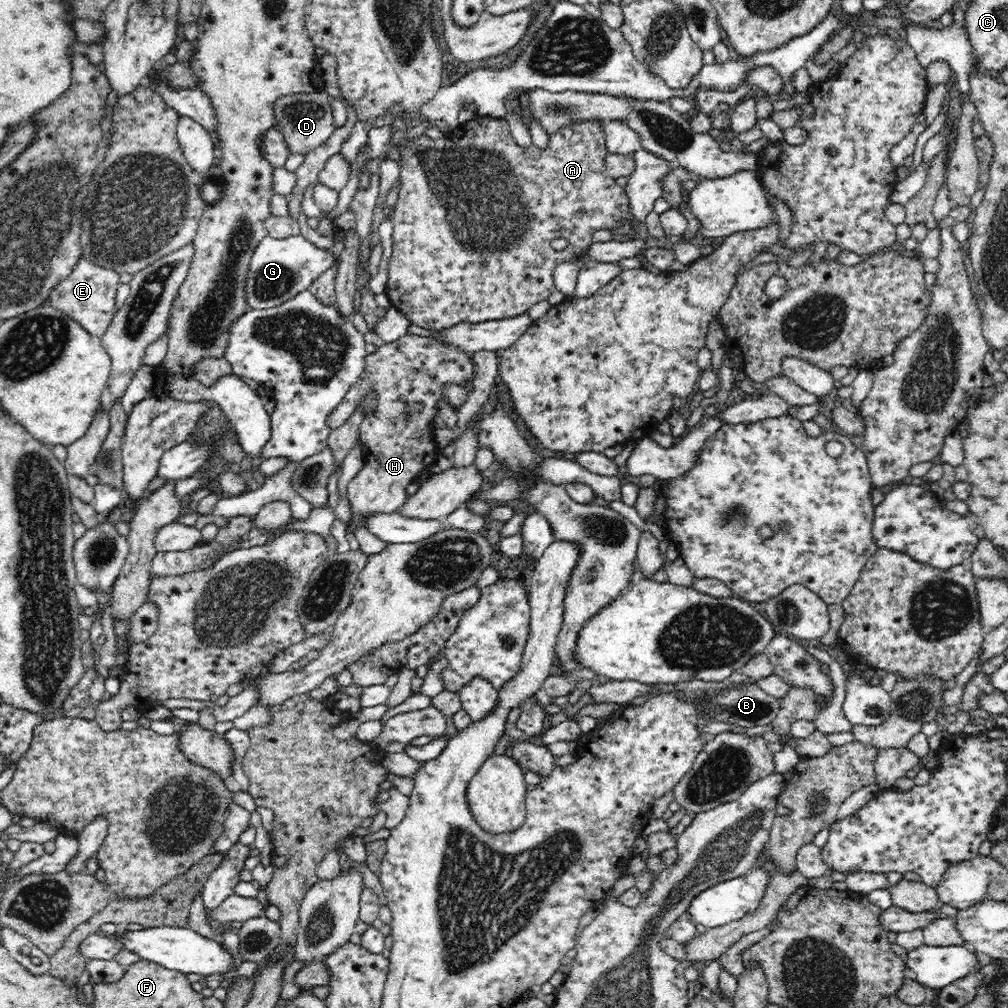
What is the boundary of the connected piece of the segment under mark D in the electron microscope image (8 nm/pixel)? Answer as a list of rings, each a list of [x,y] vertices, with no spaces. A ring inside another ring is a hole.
[[[322,89],[312,93],[287,94],[274,101],[276,129],[282,133],[291,155],[306,156],[333,136],[336,129],[330,101],[331,96]]]

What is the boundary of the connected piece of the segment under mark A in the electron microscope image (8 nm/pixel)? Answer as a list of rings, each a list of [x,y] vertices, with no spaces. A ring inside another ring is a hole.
[[[476,116],[470,122],[470,140],[468,142],[456,140],[456,150],[453,153],[445,148],[444,139],[433,141],[427,136],[420,136],[417,139],[405,140],[406,146],[397,162],[400,166],[400,191],[392,213],[393,250],[392,257],[389,259],[388,280],[384,292],[391,306],[407,316],[411,324],[426,330],[441,331],[462,322],[478,324],[482,321],[502,320],[524,314],[534,304],[547,300],[548,296],[555,291],[553,272],[559,264],[574,262],[588,254],[588,248],[593,244],[595,230],[617,228],[622,222],[632,224],[633,216],[628,195],[624,188],[616,184],[616,179],[605,170],[605,158],[609,151],[606,147],[603,123],[592,120],[575,121],[558,133],[548,136],[549,144],[546,149],[540,149],[534,145],[523,149],[514,142],[505,119]],[[556,238],[565,238],[568,241],[568,247],[561,252],[554,250],[551,241]]]

